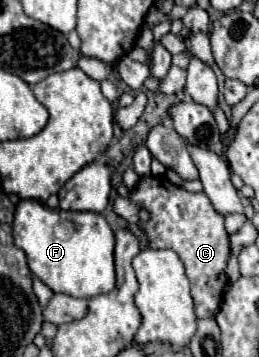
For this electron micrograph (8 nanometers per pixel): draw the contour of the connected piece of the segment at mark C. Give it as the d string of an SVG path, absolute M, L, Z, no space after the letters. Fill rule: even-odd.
M149 176L139 180L137 188L131 194L131 200L121 196L115 200L115 212L129 222L137 222L147 232L151 248L171 248L179 254L191 284L191 296L195 300L197 318L215 316L221 304L221 288L227 284L225 266L231 248L223 216L215 212L209 198L203 192L187 192L185 188L175 186L163 176ZM139 206L147 208L151 214L151 220L147 224L139 222L137 218Z

